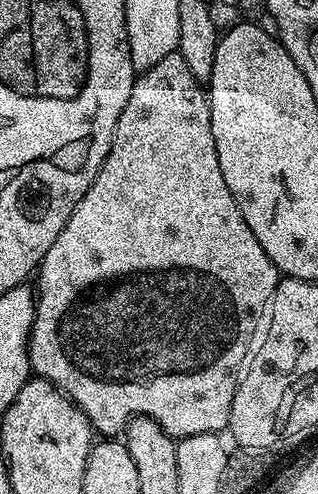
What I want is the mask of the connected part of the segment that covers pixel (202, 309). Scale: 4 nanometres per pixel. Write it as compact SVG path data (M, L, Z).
M179 52L171 54L158 60L154 68L143 71L137 77L130 100L126 100L126 108L122 108L122 116L118 116L112 147L98 176L94 176L94 184L90 184L86 196L78 200L70 220L66 220L66 228L58 232L58 240L50 244L50 252L46 252L40 262L34 278L36 315L32 334L28 337L28 364L31 373L35 377L46 379L67 394L68 399L88 418L93 431L100 436L119 435L131 418L138 417L153 418L174 440L198 434L220 434L228 425L234 392L253 345L256 325L259 322L261 325L262 315L269 309L272 293L276 291L281 277L270 256L262 252L262 244L254 240L250 224L242 220L242 212L230 188L226 188L226 180L222 180L205 87L194 80L186 60L182 60Z

